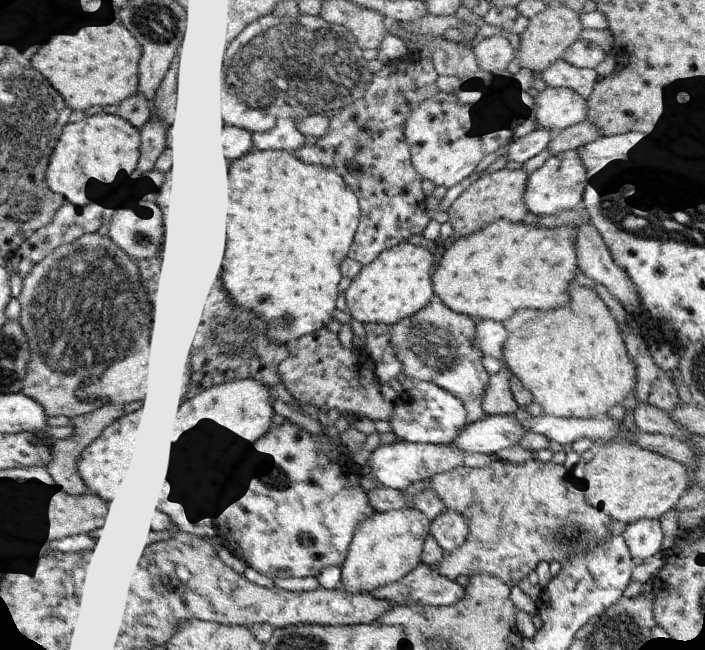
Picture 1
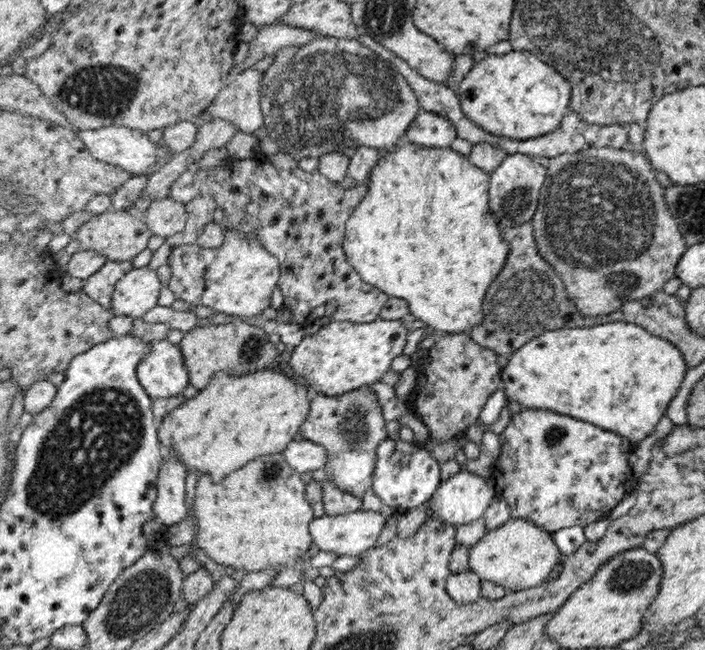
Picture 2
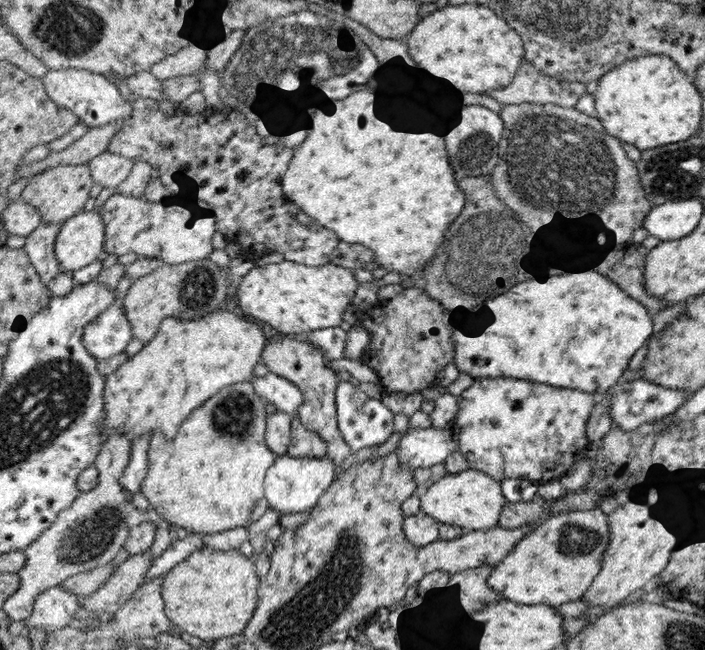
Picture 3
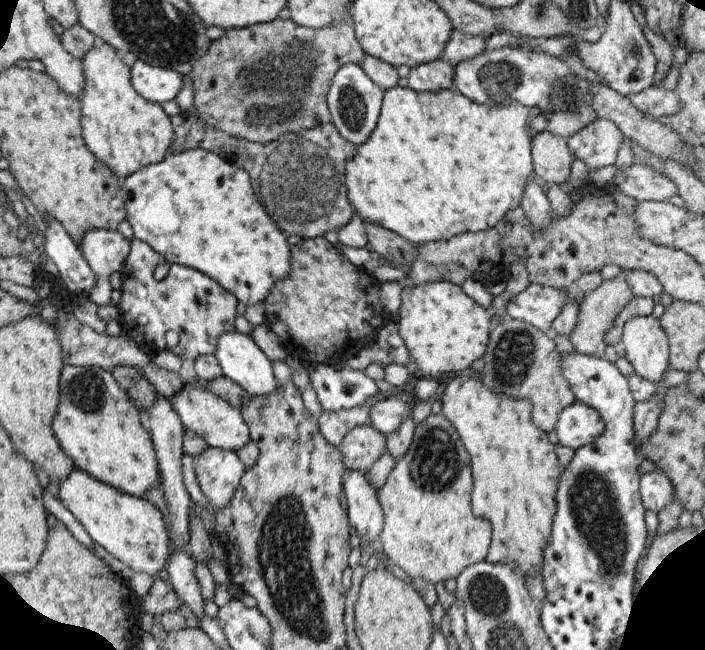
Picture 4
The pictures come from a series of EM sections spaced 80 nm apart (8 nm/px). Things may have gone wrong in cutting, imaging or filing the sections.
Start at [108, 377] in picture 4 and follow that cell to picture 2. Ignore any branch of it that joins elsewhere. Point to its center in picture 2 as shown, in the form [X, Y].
[608, 609]

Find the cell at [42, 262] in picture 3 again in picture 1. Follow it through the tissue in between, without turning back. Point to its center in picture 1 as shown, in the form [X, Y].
[559, 74]

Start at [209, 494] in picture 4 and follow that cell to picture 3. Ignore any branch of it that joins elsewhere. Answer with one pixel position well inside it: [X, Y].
[422, 530]

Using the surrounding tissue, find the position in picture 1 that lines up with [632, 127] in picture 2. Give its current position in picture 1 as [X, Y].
[11, 252]

